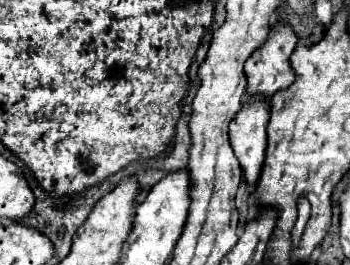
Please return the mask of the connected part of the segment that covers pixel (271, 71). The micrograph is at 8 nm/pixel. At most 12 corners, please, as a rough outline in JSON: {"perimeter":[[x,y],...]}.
{"perimeter":[[275,22],[245,62],[247,94],[275,94],[295,82],[297,34]]}

